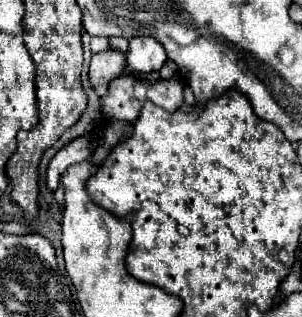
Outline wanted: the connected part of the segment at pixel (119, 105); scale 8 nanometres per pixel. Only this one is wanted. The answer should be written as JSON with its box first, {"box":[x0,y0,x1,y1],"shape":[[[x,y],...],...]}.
{"box":[101,74,143,122],"shape":[[[121,74],[119,78],[111,80],[107,96],[101,98],[101,112],[105,120],[121,120],[133,122],[141,112],[143,100],[133,96],[131,90],[131,74]]]}

